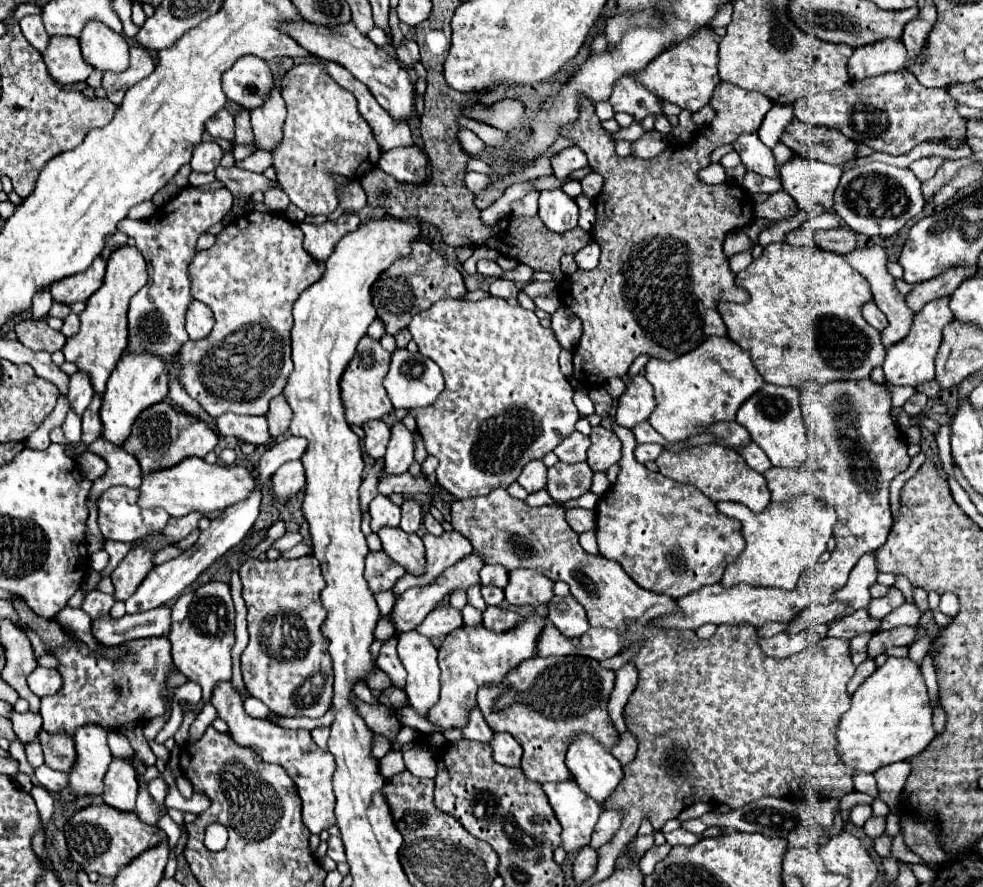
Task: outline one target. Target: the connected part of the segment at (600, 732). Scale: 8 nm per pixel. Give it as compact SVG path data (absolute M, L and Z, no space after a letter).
M535 657L529 659L529 663L521 663L517 671L511 671L497 687L483 687L481 693L477 693L477 707L483 713L483 719L491 727L493 733L509 733L521 747L523 747L523 759L521 769L525 771L527 779L533 779L535 783L549 783L549 781L565 781L571 779L569 769L565 767L565 751L569 745L569 739L579 733L589 733L605 749L611 749L617 743L617 729L613 727L607 709L605 699L613 691L615 673L603 669L599 663L593 663L593 659L581 659L581 657Z

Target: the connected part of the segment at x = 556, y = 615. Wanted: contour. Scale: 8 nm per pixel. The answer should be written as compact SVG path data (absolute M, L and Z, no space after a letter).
M553 597L547 603L549 621L567 637L579 637L589 629L585 609L571 597Z

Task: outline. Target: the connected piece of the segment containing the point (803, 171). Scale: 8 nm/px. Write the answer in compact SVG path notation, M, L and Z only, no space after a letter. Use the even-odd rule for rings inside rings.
M795 157L779 169L783 189L797 201L799 209L811 211L821 205L827 213L835 213L833 193L839 185L841 173L843 171L835 165L815 163L801 157Z

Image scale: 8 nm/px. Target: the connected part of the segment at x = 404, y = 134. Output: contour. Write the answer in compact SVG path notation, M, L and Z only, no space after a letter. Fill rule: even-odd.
M325 63L325 65L327 65L327 73L335 79L335 83L355 95L359 115L367 121L381 151L391 151L395 147L413 145L413 137L411 137L409 125L405 121L395 121L389 115L389 111L385 111L377 103L377 99L371 95L371 91L361 81L353 79L353 75L349 75L349 71L345 71L345 67L337 67L337 63Z

